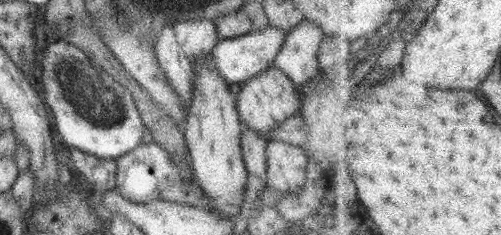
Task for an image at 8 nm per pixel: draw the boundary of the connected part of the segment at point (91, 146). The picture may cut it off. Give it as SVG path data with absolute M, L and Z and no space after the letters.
M60 40L50 43L44 47L41 64L44 101L54 116L56 131L69 147L115 160L141 143L145 127L128 89L92 63L78 47Z

